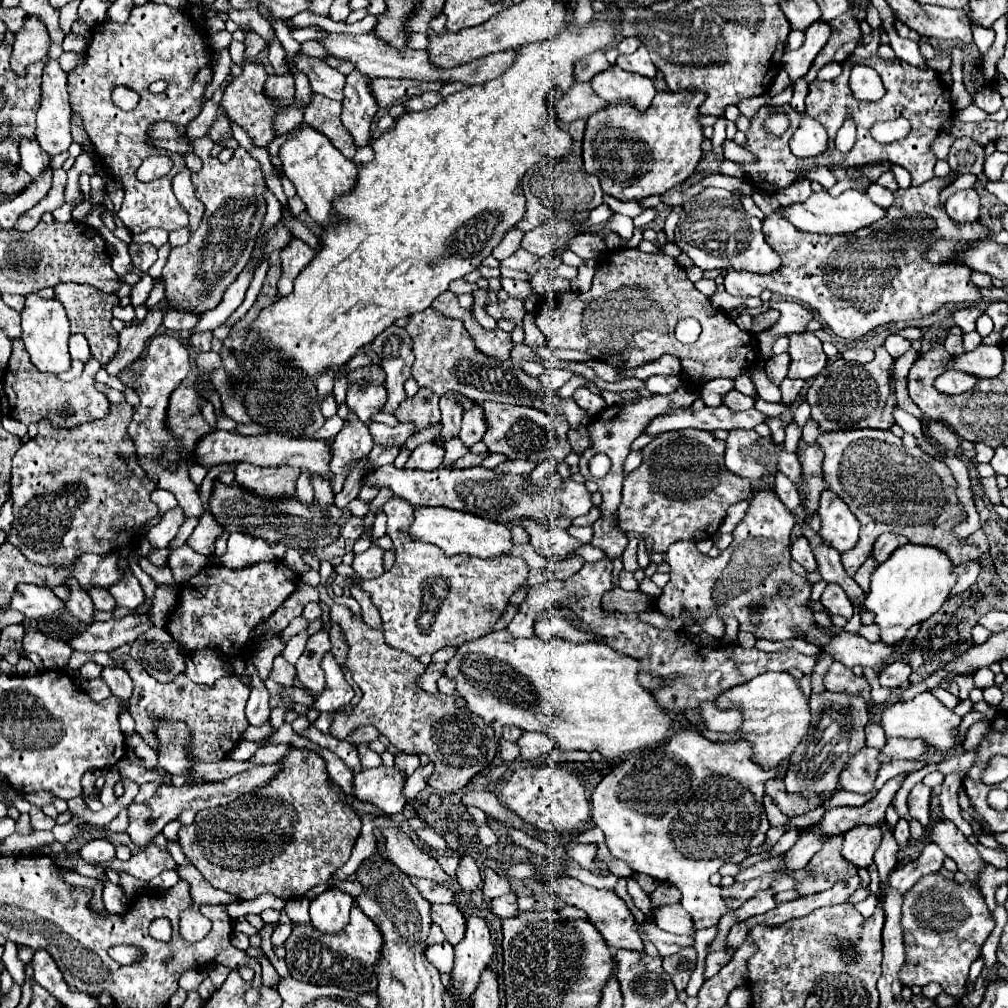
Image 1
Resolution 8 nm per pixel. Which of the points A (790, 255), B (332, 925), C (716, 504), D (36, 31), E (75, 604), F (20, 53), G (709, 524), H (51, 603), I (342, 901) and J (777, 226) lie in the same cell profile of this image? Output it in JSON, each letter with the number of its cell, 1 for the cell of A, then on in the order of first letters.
{"A":1,"B":2,"C":3,"D":4,"E":5,"F":4,"G":3,"H":6,"I":2,"J":1}

